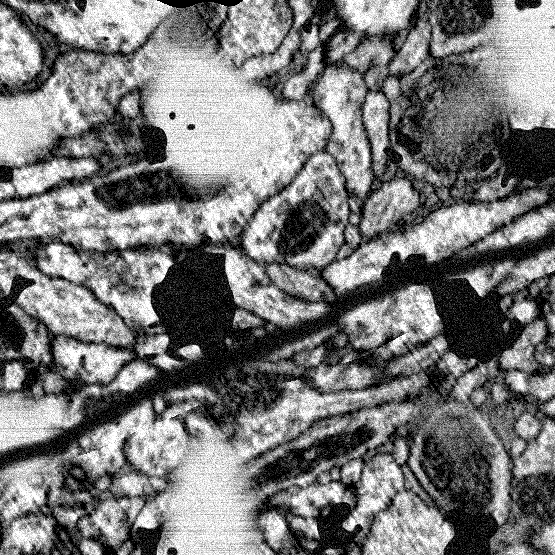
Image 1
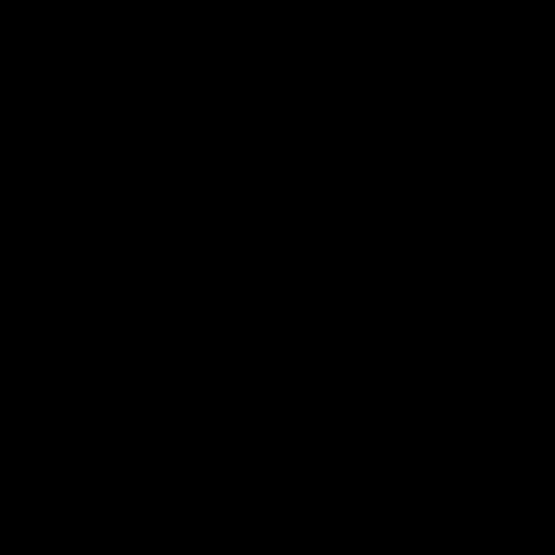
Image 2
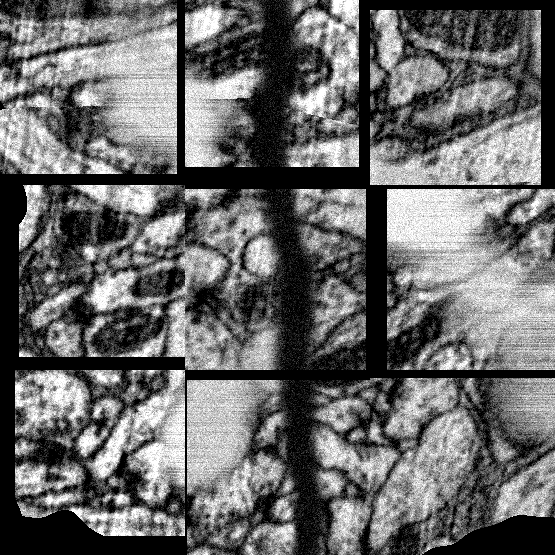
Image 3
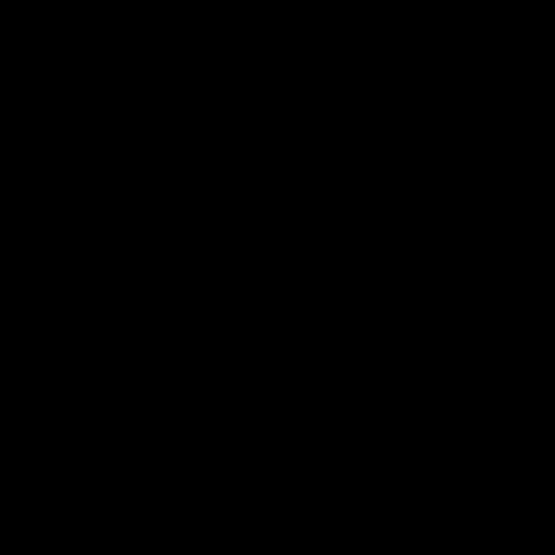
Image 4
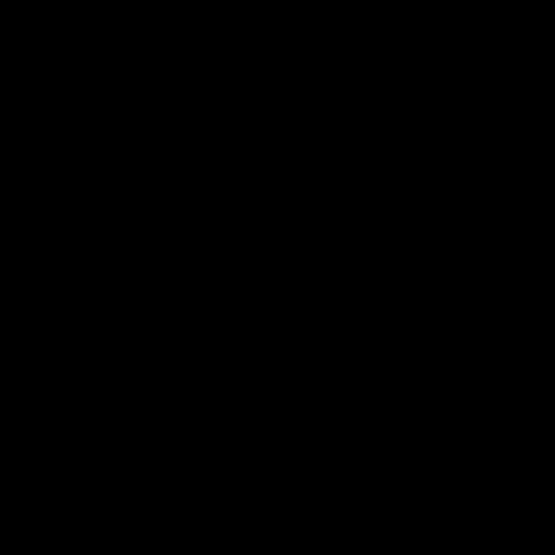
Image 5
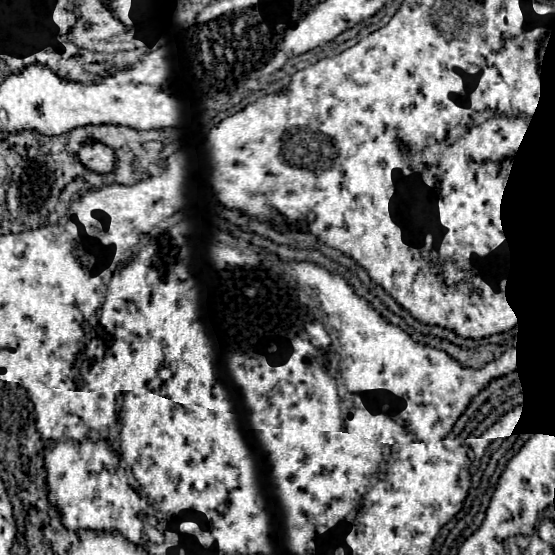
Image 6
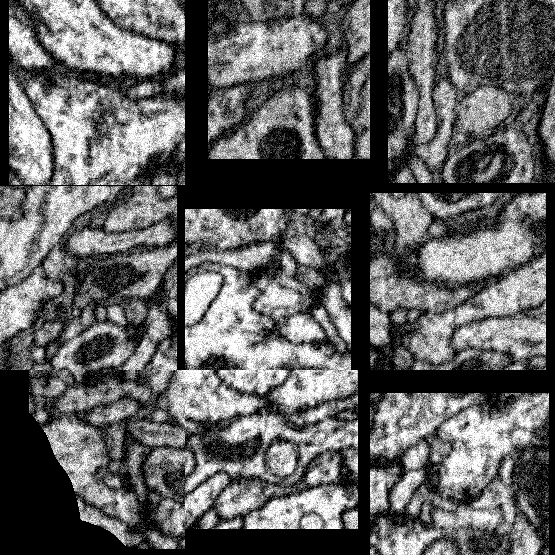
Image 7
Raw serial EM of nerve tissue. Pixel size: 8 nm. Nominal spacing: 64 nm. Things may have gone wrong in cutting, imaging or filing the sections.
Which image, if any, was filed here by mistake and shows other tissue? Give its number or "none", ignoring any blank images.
6

